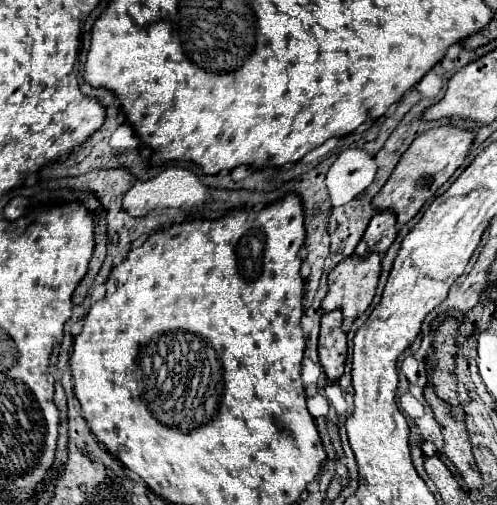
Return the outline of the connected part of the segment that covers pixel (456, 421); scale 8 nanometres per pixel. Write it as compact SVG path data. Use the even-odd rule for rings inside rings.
M429 385L425 387L423 395L435 413L437 423L441 425L441 433L443 433L443 441L445 441L445 455L457 467L465 485L469 489L479 489L481 487L481 473L479 473L475 459L473 459L473 453L471 453L469 435L465 429L465 413L463 413L461 405L453 407L449 403L441 401Z

